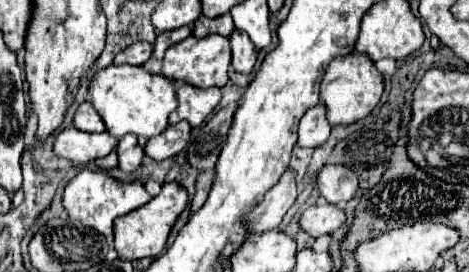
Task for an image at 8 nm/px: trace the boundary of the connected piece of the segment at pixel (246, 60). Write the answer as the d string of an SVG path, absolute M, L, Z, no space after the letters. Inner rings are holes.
M234 29L234 33L228 37L230 39L230 51L232 51L232 69L238 73L250 73L254 63L256 63L256 47L246 37L246 33Z

